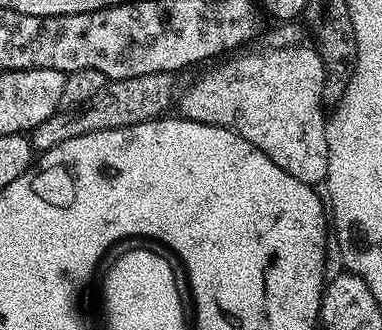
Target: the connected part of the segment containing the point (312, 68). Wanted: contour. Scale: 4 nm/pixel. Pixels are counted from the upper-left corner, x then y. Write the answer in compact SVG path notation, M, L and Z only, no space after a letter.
M310 45L245 53L210 67L215 69L196 78L183 91L182 98L180 93L176 105L182 108L181 116L188 121L230 129L268 155L280 171L288 171L292 179L321 186L328 175L328 113L322 102L325 69L321 55Z

